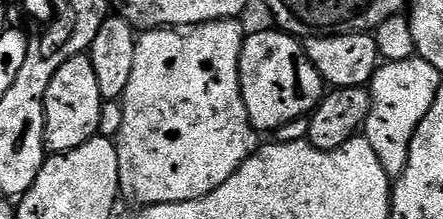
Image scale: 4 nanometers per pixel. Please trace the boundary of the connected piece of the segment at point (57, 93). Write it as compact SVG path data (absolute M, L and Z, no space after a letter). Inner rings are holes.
M87 54L70 57L66 65L54 73L50 89L46 89L44 98L44 145L53 155L62 155L66 151L86 145L86 141L97 138L100 129L100 114L105 99L98 89L97 74Z

